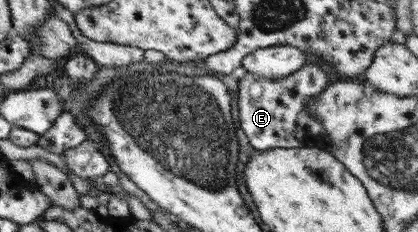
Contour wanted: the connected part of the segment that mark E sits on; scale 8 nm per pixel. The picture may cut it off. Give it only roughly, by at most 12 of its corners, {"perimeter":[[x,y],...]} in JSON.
{"perimeter":[[314,63],[238,74],[238,120],[256,151],[312,146],[301,112],[329,84]]}

